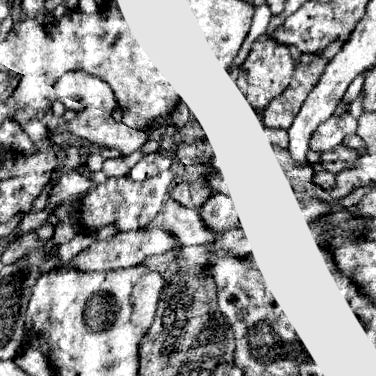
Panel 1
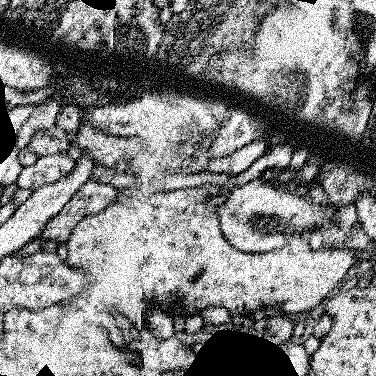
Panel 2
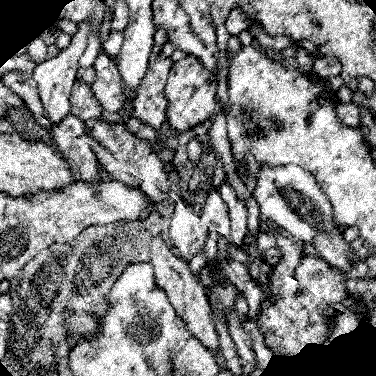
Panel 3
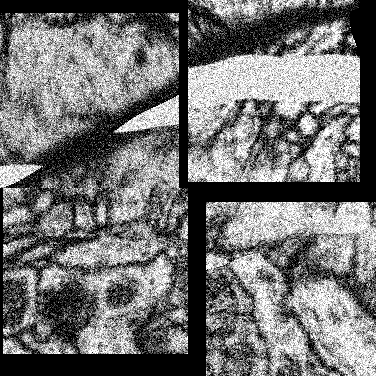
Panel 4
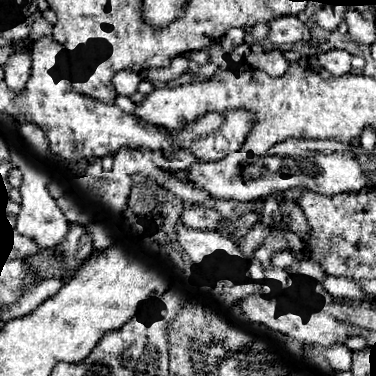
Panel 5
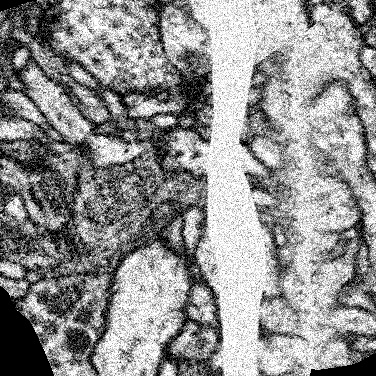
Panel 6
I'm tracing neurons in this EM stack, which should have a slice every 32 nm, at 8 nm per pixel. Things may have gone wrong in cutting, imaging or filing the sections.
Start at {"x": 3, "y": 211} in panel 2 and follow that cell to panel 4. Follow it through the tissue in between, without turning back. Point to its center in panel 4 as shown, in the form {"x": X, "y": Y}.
{"x": 323, "y": 106}

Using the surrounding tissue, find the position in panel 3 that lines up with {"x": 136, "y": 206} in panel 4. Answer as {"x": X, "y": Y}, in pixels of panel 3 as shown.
{"x": 176, "y": 229}

